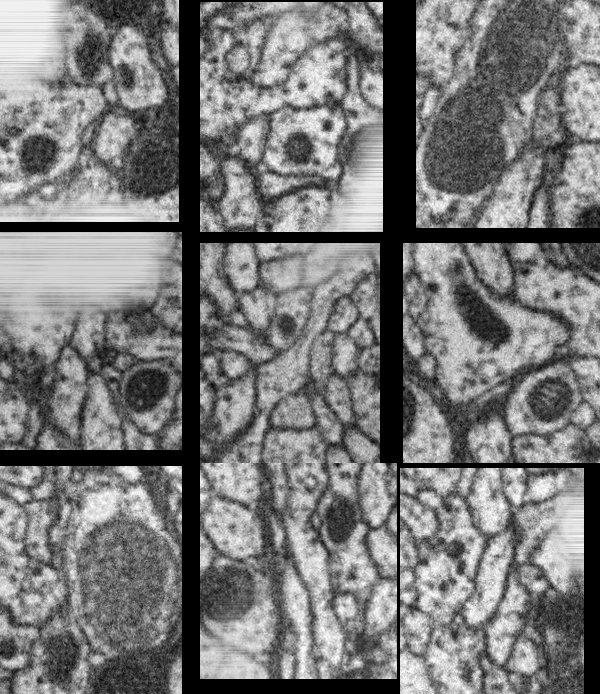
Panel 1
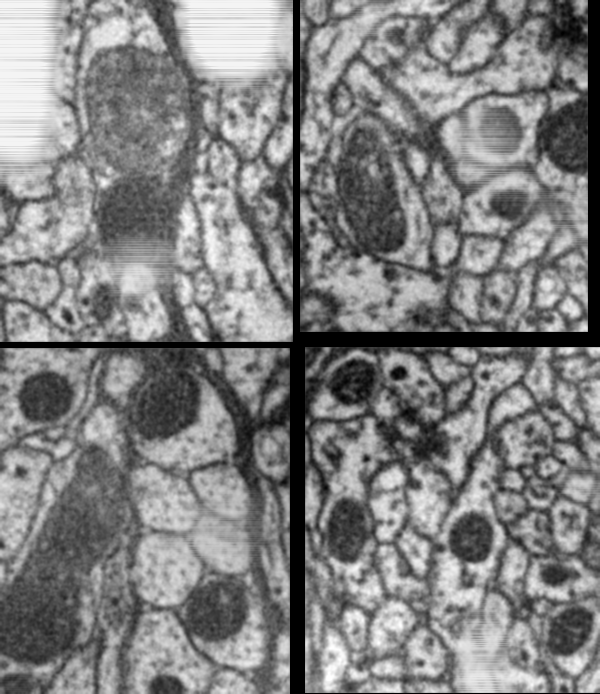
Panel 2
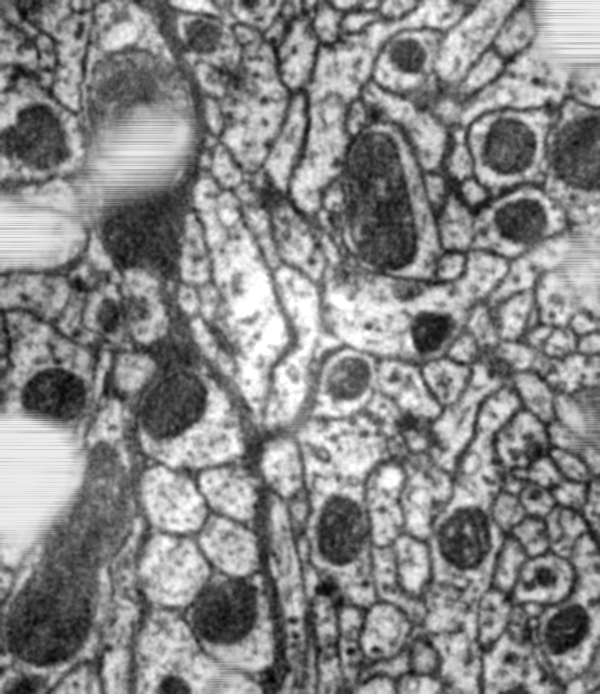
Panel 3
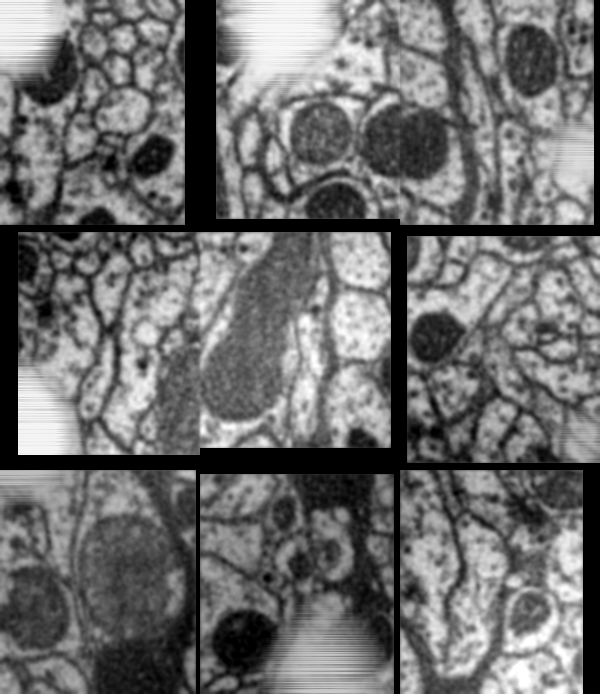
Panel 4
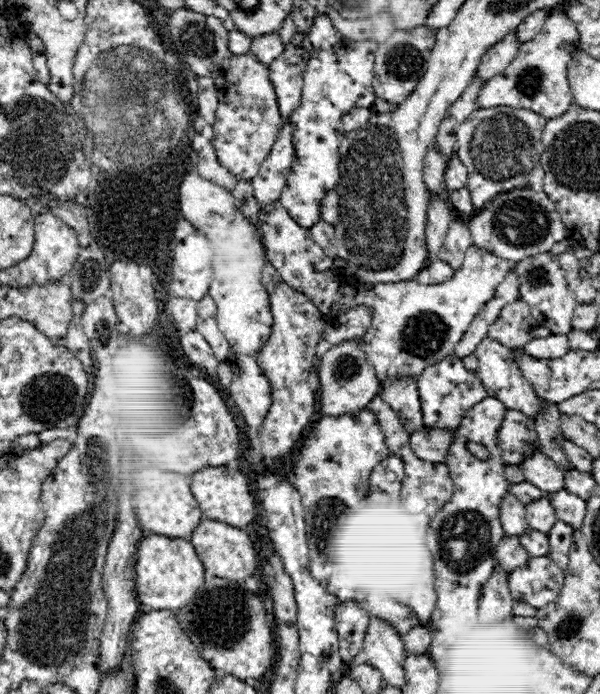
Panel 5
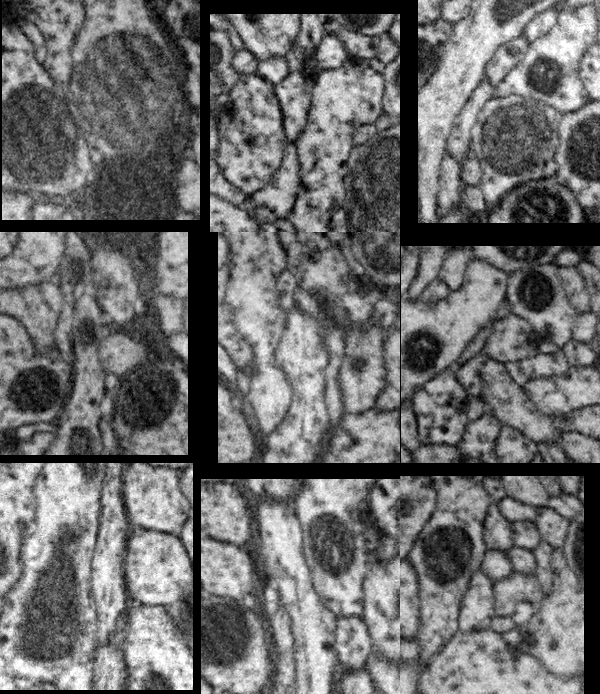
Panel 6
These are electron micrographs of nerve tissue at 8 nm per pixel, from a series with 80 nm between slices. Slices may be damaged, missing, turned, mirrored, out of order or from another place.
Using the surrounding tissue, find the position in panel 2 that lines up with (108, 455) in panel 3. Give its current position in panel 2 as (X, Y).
(97, 455)

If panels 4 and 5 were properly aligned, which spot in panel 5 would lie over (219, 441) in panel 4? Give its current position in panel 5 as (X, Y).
(28, 687)

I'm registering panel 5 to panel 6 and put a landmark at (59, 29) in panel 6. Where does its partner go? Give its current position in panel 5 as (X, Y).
(57, 41)

